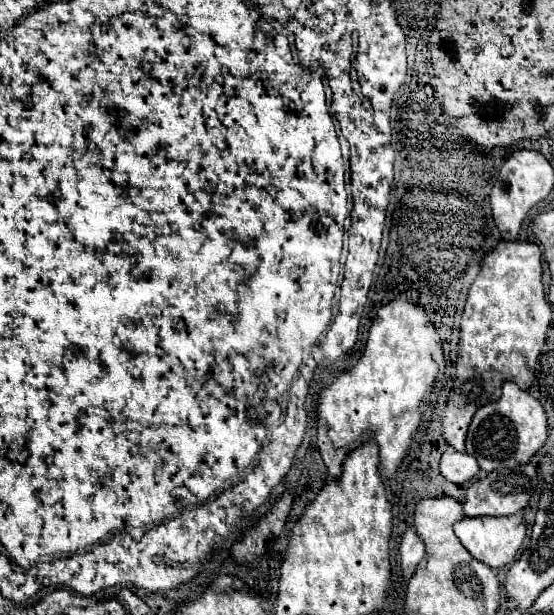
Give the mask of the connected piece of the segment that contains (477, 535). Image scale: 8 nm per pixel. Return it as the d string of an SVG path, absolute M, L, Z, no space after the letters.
M521 513L509 517L465 517L455 523L455 535L477 561L489 565L491 569L499 569L515 561L525 539L525 521Z

